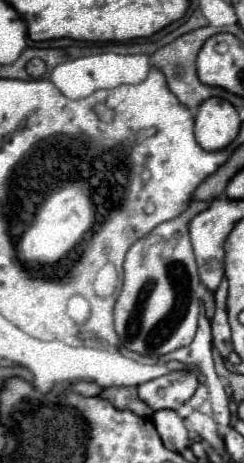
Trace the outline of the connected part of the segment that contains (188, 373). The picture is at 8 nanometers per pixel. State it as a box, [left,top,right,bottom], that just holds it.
[138,370,198,410]

